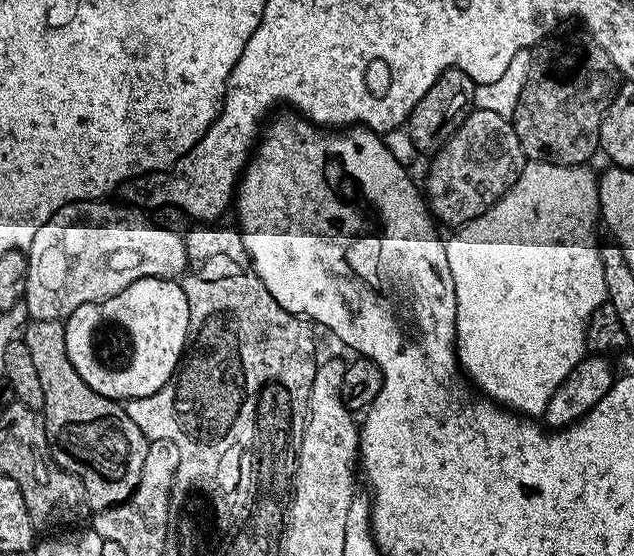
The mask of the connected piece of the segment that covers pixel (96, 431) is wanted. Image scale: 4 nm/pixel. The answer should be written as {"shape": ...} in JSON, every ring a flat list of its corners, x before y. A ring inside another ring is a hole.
{"shape":[[33,319,27,325,22,338,26,349,30,349,38,382,42,384,42,418,54,461,82,481,89,508,103,509,124,503,138,485,150,441,142,429,126,417,123,405,115,399,102,397,102,393,94,393,94,389,78,377,78,369,70,365,66,353,66,329,61,320]]}

